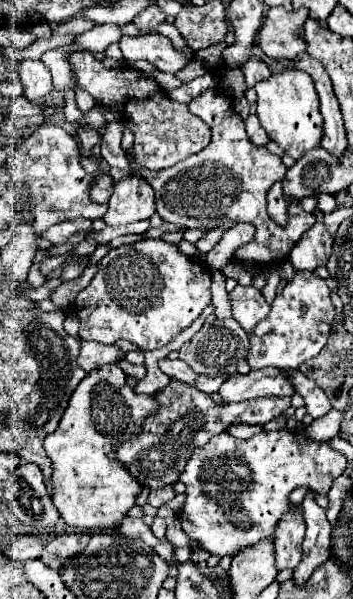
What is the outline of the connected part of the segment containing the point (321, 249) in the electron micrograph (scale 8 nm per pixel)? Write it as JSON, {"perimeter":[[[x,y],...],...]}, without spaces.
{"perimeter":[[[314,210],[314,226],[302,234],[302,238],[294,244],[290,252],[290,262],[296,270],[314,270],[316,266],[324,266],[330,252],[334,236],[324,226],[324,214],[320,210]]]}

